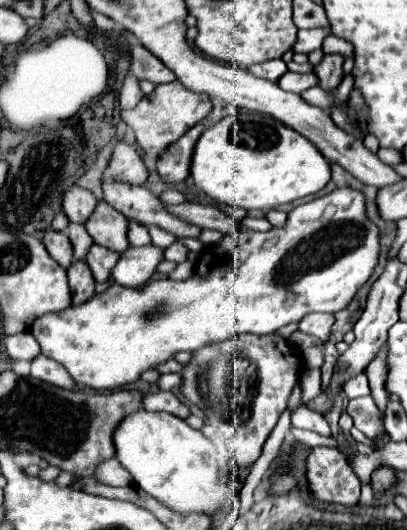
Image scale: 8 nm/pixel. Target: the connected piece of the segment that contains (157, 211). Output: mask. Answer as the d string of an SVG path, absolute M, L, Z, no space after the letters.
M118 182L102 184L104 202L124 214L128 220L138 222L142 226L162 226L162 230L172 232L176 238L198 238L200 228L188 222L182 222L174 214L166 210L158 196L154 196L148 188L126 186Z

